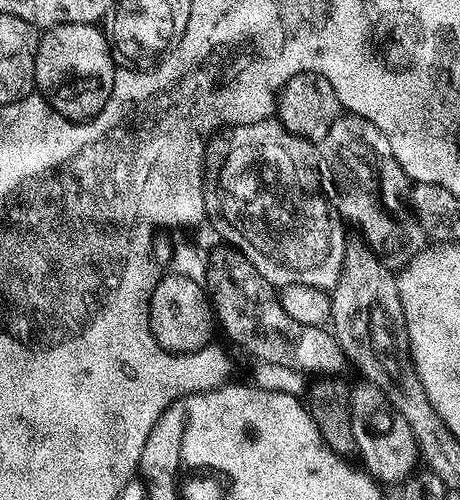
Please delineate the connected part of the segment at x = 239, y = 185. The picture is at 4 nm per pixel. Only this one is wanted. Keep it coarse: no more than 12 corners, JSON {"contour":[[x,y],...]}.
{"contour":[[275,118],[209,150],[204,214],[273,288],[336,286],[325,152]]}

